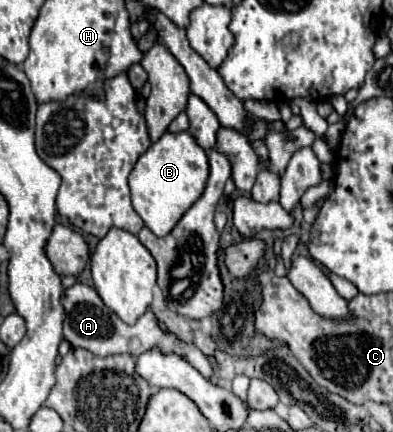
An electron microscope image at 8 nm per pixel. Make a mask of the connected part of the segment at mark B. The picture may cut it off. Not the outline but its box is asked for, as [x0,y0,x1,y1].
[130,133,208,237]

